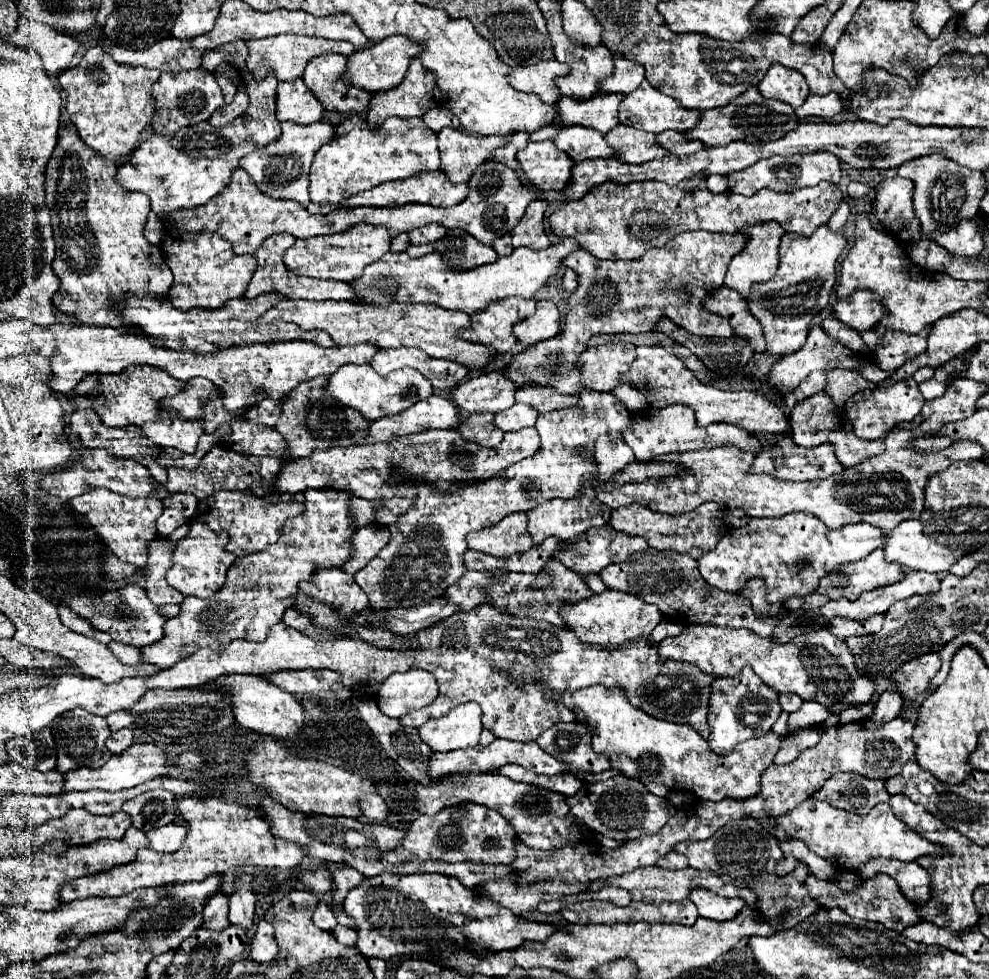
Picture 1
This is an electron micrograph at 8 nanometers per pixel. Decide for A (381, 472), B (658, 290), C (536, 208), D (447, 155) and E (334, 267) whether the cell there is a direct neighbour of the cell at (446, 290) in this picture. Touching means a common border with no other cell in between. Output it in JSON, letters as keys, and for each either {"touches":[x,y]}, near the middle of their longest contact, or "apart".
{"A":"apart","B":{"touches":[569,254]},"C":{"touches":[531,248]},"D":"apart","E":{"touches":[370,264]}}

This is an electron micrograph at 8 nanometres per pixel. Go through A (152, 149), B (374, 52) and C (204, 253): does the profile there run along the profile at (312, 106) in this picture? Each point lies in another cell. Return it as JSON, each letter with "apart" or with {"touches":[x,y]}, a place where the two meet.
{"A":{"touches":[274,103]},"B":"apart","C":"apart"}

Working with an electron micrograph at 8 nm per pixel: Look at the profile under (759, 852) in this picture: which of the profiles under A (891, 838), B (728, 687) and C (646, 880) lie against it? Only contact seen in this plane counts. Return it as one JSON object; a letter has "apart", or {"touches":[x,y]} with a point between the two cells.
{"A":{"touches":[773,835]},"B":"apart","C":{"touches":[728,882]}}

